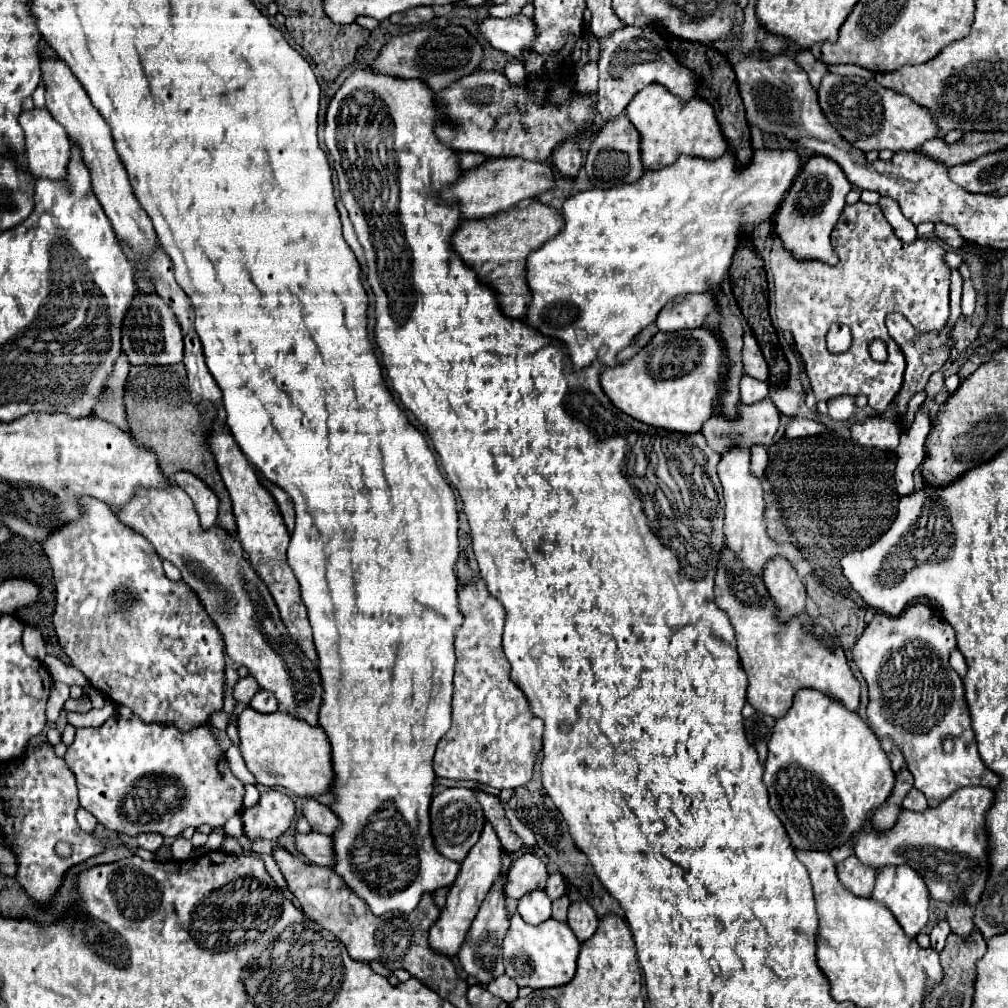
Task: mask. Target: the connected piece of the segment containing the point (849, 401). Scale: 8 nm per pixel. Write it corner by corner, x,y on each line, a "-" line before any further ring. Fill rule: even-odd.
840,396
840,398
834,398
828,402
828,414
840,422
846,422
854,414
854,408
856,406
854,406
852,396

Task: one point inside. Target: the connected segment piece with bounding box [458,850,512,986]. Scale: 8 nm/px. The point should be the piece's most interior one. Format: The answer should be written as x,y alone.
481,954

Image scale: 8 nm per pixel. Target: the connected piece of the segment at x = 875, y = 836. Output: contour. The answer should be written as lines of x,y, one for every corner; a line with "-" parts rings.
968,786
958,788
958,792
948,796
938,808
926,808
924,812
902,810
890,830
862,830
856,836
856,856
872,868
908,864
922,876
934,900
946,904
968,902
976,906
988,876
984,814
992,802
994,792
990,788

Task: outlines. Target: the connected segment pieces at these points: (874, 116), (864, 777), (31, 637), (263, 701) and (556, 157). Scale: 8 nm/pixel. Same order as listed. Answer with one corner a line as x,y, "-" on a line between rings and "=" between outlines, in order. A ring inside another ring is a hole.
826,74
818,88
818,104
836,132
864,154
870,150
880,152
884,148
890,152
916,150
938,134
938,128
926,108
918,108
910,96
882,88
874,78
864,80
858,76
=
800,690
786,716
776,720
774,732
768,740
764,784
770,796
770,808
786,828
792,846
800,850
832,848
836,842
846,842
854,832
860,832
870,820
870,812
890,796
894,778
890,760
870,726
856,712
846,710
838,700
832,700
818,690
=
25,626
22,644
26,653
38,660
44,660
46,656
46,646
44,646
44,638
40,634
40,630
32,628
31,626
=
258,690
256,696
252,698
250,706
258,712
264,712
264,714
270,714
274,710
278,710
278,704
276,704
276,696
272,692
266,692
266,690
=
566,140
552,152
552,162
562,176
576,178
582,168
582,152
574,140

